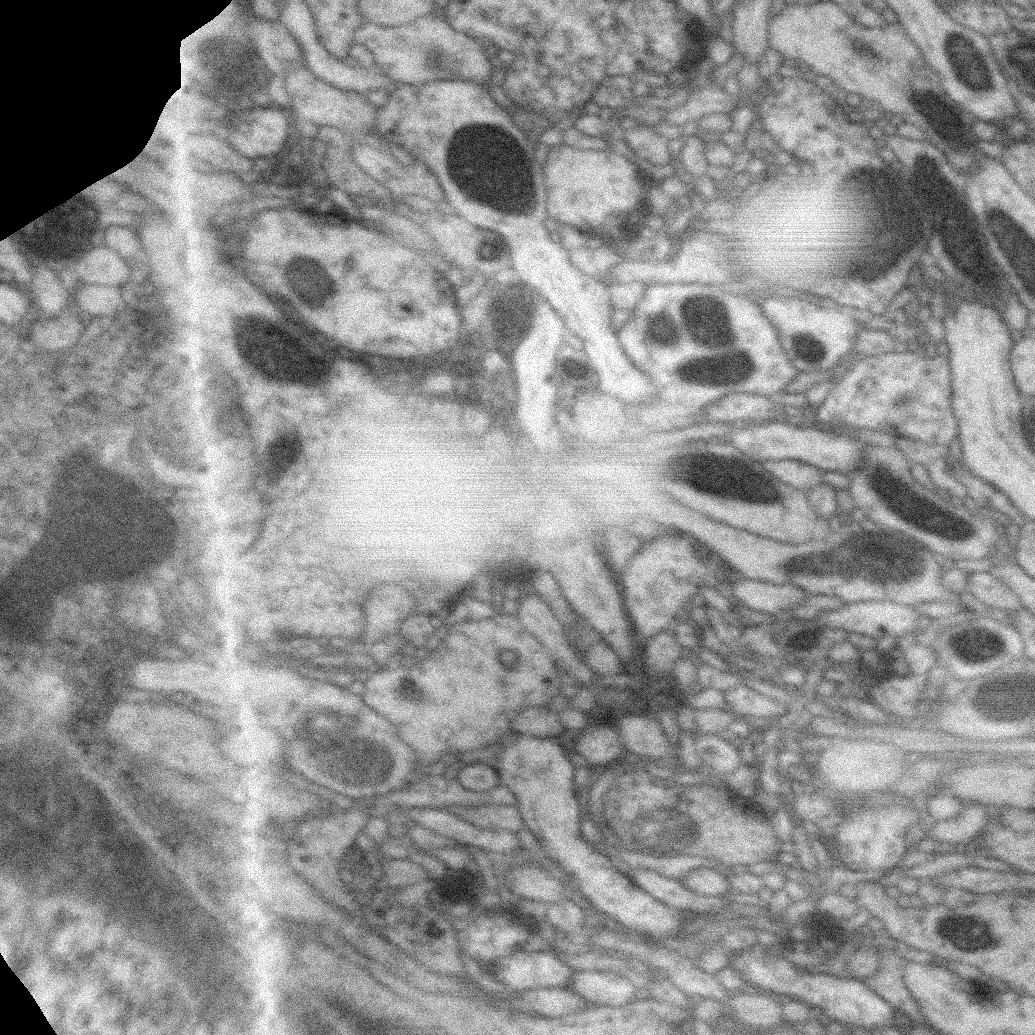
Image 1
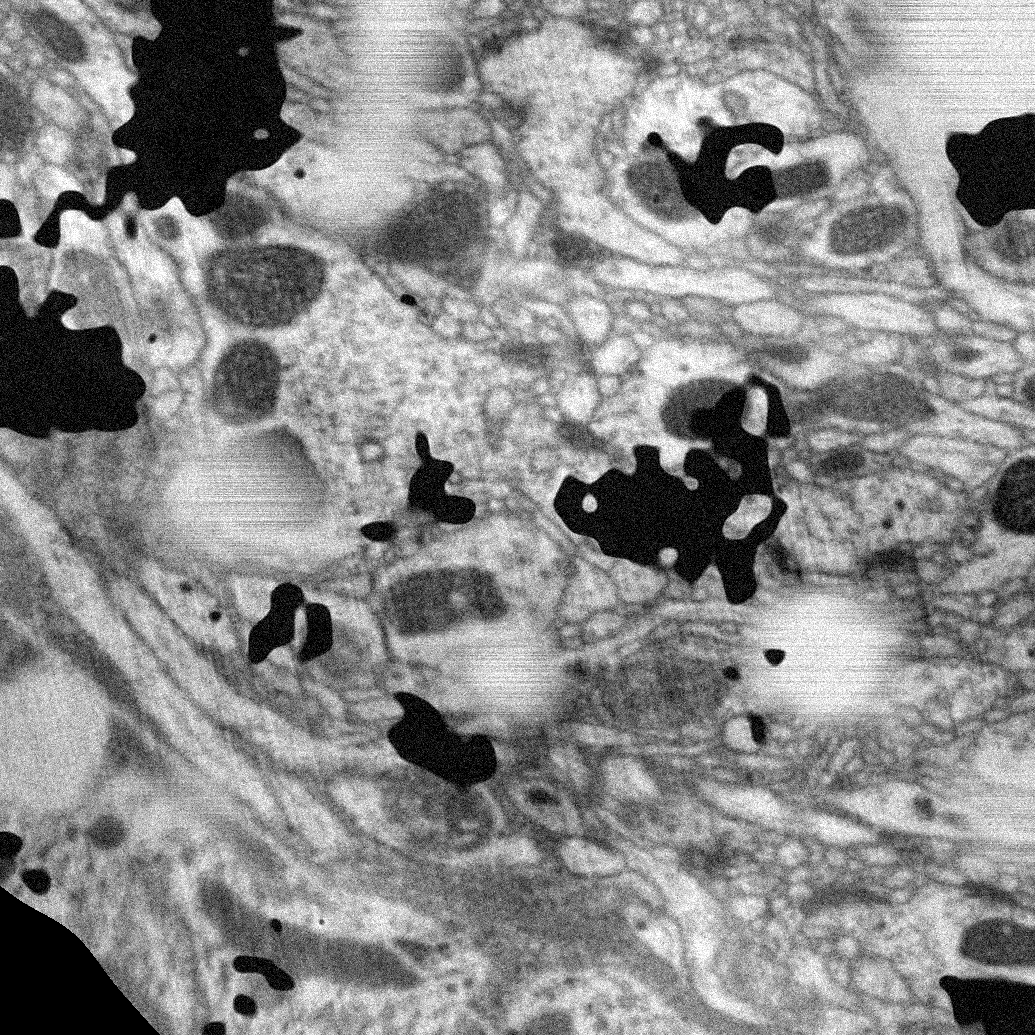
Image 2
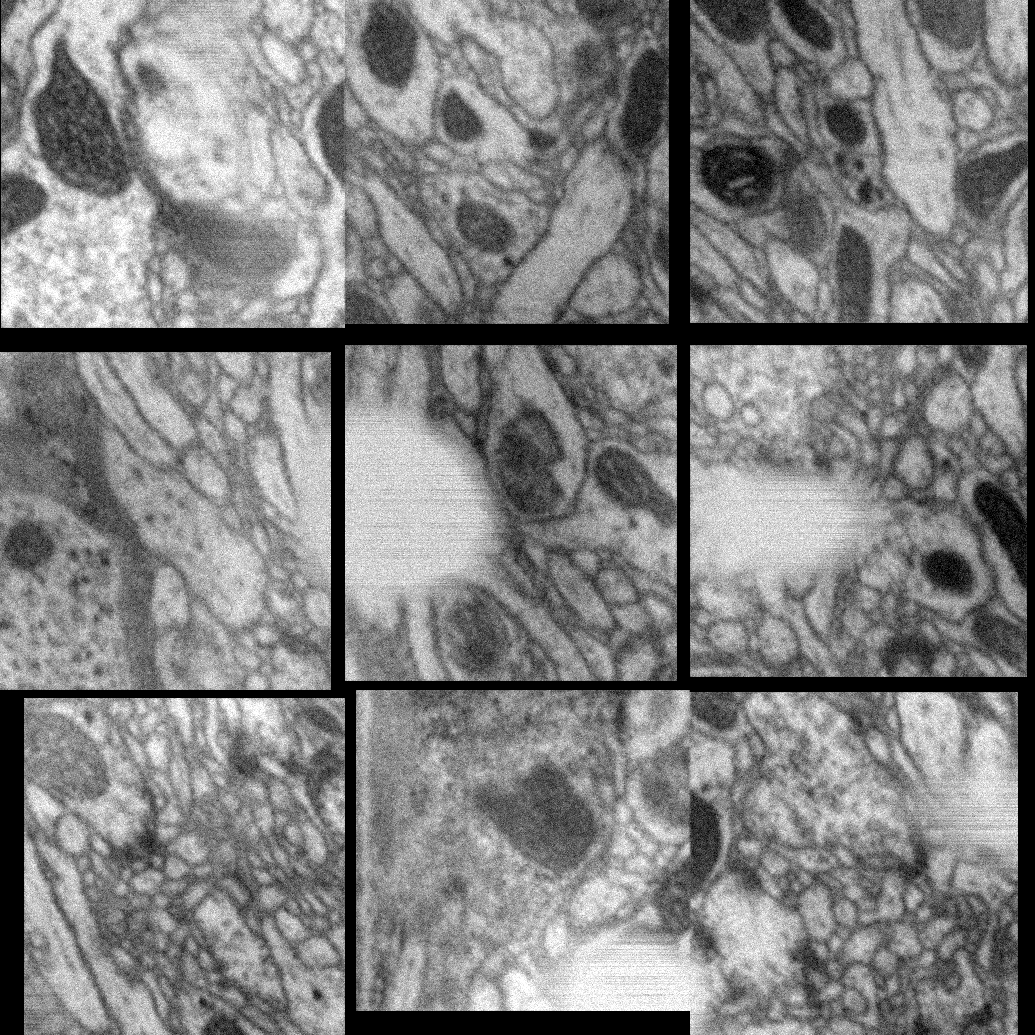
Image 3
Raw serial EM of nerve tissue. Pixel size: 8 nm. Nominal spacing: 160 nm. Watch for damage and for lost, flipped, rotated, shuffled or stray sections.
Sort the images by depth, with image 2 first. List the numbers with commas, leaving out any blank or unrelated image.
2, 3, 1

